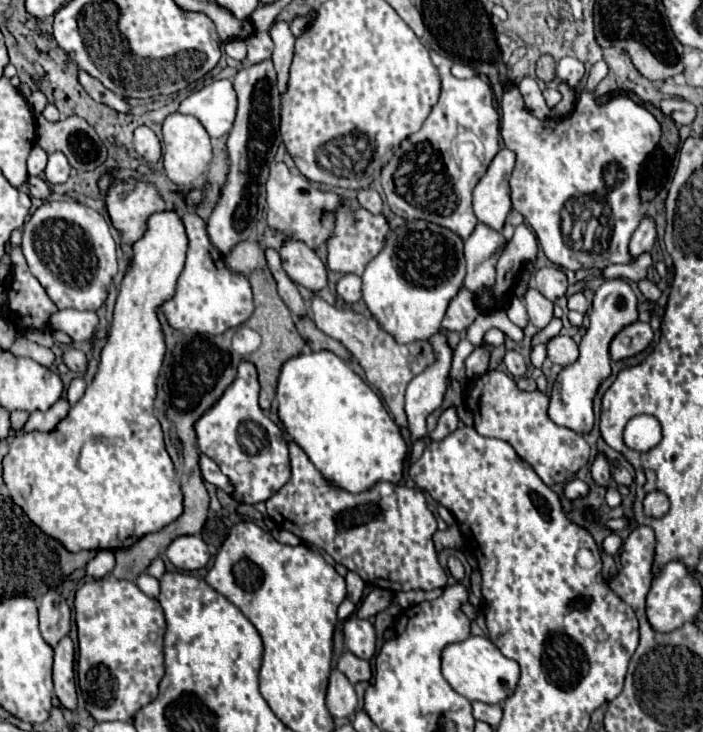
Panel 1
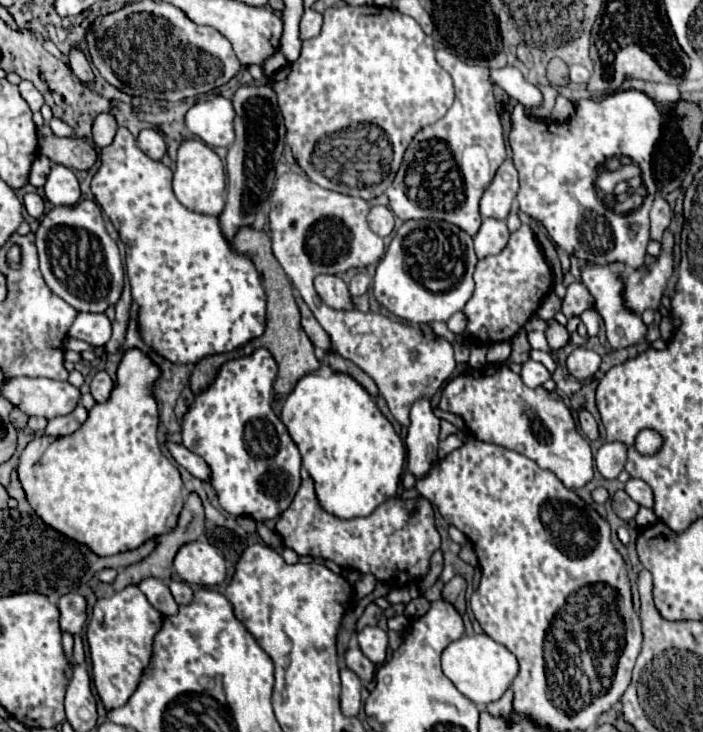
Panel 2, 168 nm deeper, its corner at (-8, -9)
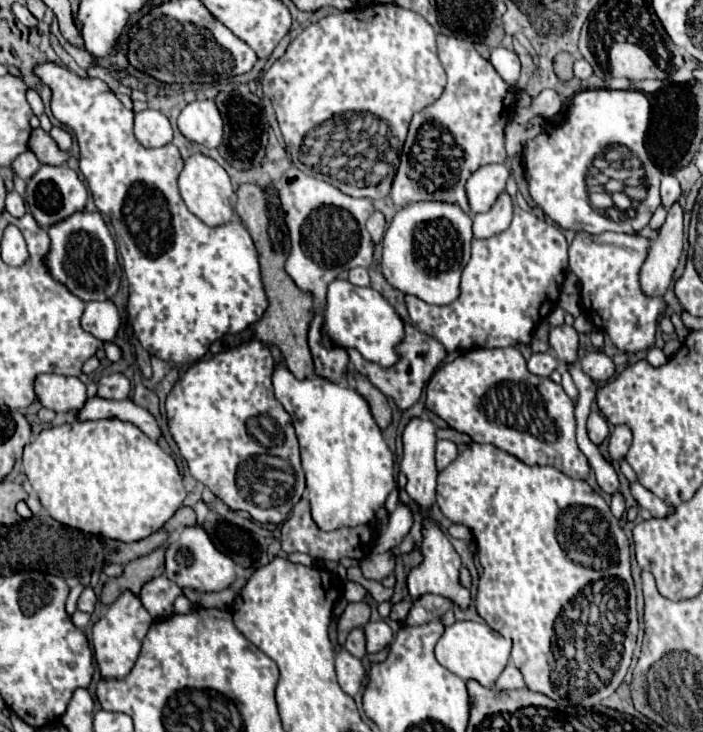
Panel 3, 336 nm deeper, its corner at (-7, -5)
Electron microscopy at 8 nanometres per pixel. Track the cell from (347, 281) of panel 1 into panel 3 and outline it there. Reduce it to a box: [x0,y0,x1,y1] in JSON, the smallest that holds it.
[349,267,369,287]

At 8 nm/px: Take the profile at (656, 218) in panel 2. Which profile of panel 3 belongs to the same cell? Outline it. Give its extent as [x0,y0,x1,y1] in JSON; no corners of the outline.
[661,175,681,209]

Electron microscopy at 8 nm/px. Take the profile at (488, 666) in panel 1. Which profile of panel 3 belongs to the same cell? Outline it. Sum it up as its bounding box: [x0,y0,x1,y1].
[435,621,511,689]

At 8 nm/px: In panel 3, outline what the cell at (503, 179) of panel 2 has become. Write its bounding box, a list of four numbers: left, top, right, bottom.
[467,163,511,213]

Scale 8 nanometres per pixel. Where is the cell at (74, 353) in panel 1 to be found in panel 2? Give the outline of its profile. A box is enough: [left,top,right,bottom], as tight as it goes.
[90,371,114,403]

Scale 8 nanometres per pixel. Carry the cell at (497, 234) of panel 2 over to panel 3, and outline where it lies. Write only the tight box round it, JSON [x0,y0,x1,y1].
[473,193,511,239]

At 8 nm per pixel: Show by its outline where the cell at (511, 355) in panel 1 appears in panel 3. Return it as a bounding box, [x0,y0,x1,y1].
[527,353,559,377]

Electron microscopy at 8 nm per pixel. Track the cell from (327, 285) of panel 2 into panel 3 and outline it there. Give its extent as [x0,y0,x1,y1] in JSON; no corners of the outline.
[323,279,403,367]

